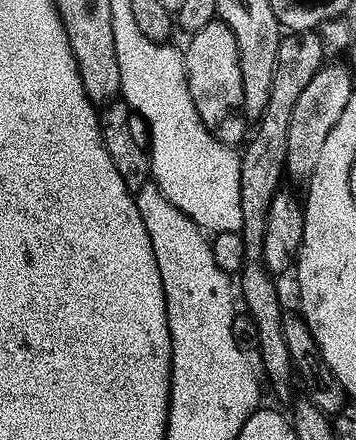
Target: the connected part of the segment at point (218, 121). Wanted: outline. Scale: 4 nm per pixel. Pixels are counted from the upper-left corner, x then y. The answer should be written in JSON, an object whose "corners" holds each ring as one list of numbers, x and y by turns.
{"corners":[[217,19,191,34,189,41,192,42,186,45,184,66,188,72,188,86,194,107,213,137,224,145,239,146,245,140,246,118,242,112,242,67,234,31,230,31,224,21]]}

